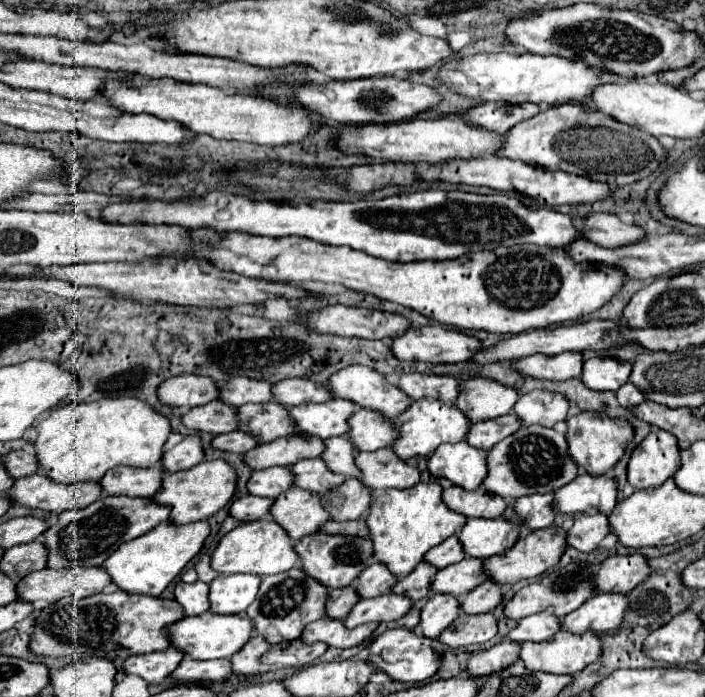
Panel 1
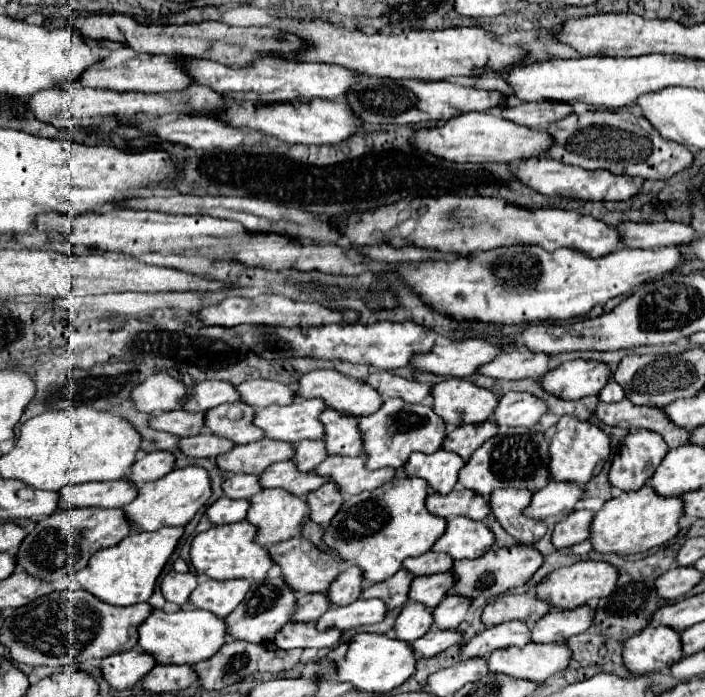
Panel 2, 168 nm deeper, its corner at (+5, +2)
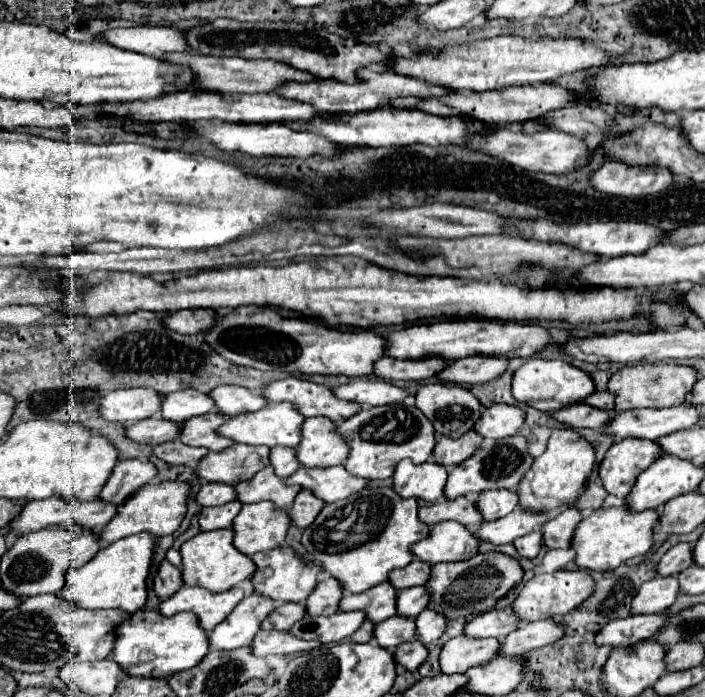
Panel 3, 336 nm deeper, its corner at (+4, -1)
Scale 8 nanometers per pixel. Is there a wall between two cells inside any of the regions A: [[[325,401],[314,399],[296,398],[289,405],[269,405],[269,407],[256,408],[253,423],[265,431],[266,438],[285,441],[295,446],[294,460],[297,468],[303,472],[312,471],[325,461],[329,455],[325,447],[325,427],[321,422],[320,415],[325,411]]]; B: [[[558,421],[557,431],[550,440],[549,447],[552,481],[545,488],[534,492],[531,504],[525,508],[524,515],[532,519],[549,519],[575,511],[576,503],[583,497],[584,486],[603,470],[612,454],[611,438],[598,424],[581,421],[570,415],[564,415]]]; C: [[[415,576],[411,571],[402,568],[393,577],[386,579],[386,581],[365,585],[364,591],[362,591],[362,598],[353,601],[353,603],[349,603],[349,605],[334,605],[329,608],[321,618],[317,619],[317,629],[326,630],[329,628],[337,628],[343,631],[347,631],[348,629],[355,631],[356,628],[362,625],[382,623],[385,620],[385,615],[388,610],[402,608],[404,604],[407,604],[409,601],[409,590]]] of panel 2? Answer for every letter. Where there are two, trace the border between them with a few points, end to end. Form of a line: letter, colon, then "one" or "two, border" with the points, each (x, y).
A: two, border (322, 439), (303, 439), (295, 446)
B: two, border (552, 480), (569, 480), (583, 486)
C: two, border (362, 598), (378, 597), (388, 609)

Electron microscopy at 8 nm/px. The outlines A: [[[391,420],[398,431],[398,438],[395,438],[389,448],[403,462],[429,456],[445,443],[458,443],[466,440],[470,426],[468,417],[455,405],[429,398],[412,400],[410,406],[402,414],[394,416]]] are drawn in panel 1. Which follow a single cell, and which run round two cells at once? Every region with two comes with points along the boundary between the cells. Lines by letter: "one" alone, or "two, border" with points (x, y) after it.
A: one

